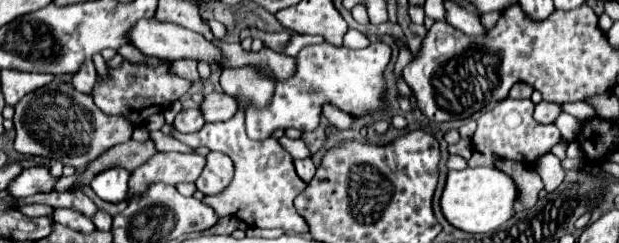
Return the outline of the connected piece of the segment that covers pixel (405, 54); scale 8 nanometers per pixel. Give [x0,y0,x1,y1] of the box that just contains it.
[393,40,413,77]

